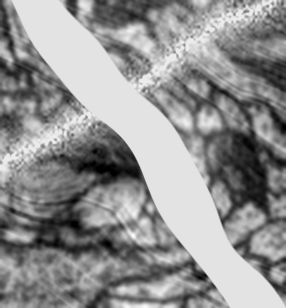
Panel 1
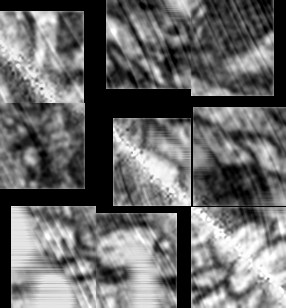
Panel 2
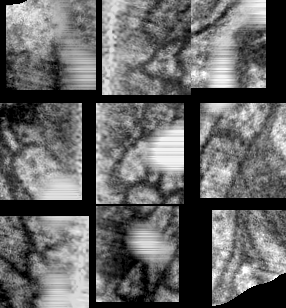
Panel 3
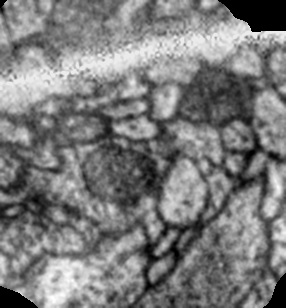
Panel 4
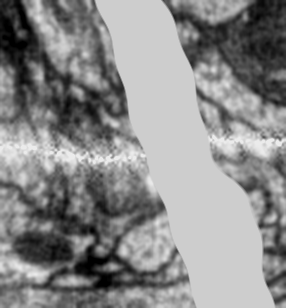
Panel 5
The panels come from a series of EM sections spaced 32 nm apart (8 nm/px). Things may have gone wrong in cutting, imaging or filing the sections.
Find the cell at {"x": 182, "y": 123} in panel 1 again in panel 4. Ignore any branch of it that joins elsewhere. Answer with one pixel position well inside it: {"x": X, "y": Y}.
{"x": 145, "y": 128}

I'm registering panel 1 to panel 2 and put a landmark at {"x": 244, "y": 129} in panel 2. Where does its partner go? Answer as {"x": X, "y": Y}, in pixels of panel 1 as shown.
{"x": 246, "y": 94}

